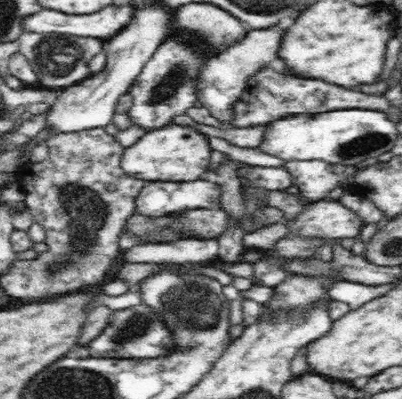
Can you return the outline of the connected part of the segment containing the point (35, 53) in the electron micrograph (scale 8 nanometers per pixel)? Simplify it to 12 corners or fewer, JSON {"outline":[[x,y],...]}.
{"outline":[[24,30],[36,82],[61,91],[92,75],[106,39]]}

